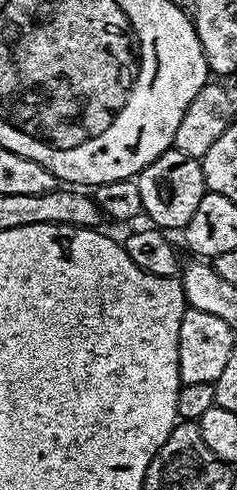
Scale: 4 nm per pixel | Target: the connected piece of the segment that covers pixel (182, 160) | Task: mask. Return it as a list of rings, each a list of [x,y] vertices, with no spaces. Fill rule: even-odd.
[[[175,147],[168,149],[154,163],[150,163],[135,178],[138,191],[142,194],[143,216],[149,217],[155,228],[165,231],[182,231],[190,223],[198,203],[202,203],[206,192],[204,167],[199,157],[182,155]]]

